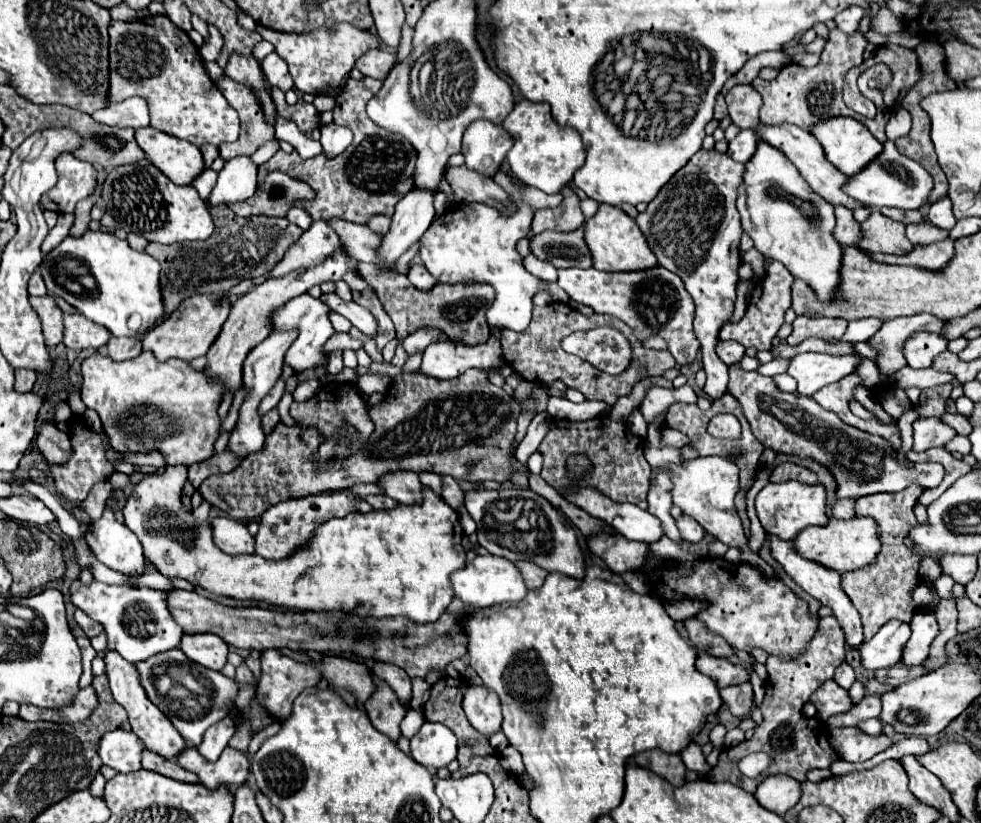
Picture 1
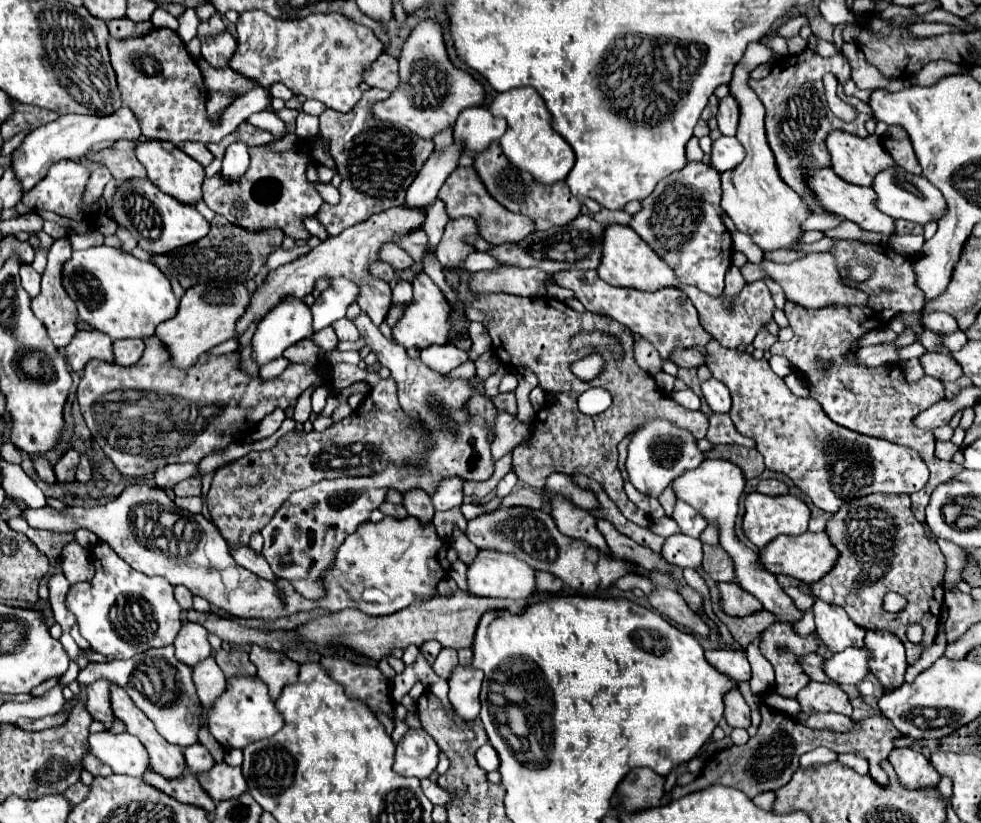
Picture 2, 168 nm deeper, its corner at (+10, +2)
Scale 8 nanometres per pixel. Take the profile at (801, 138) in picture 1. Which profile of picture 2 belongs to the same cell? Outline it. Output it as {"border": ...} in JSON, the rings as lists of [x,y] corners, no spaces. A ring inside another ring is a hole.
{"border":[[[822,169],[822,171],[814,171],[808,177],[808,185],[812,187],[812,191],[816,193],[816,197],[822,201],[822,205],[844,217],[854,221],[856,225],[860,225],[860,229],[864,231],[876,231],[876,233],[884,233],[884,235],[894,235],[896,227],[894,227],[894,219],[884,215],[878,207],[876,207],[876,193],[870,187],[860,187],[860,185],[852,185],[846,183],[844,179],[840,179],[832,169]]]}

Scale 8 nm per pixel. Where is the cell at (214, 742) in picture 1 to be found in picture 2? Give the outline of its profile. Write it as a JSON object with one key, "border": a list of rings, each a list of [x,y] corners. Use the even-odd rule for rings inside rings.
{"border":[[[196,743],[196,745],[186,747],[186,749],[184,749],[184,757],[186,757],[188,771],[190,771],[192,775],[206,773],[206,771],[210,771],[210,767],[214,765],[212,755],[208,753],[208,749],[206,749],[202,743]]]}

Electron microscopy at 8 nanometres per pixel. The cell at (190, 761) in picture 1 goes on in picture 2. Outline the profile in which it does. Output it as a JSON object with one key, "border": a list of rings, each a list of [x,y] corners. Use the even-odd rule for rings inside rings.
{"border":[[[214,763],[214,767],[208,773],[198,775],[198,781],[216,803],[224,799],[236,799],[248,789],[242,769],[230,767],[226,763]]]}

